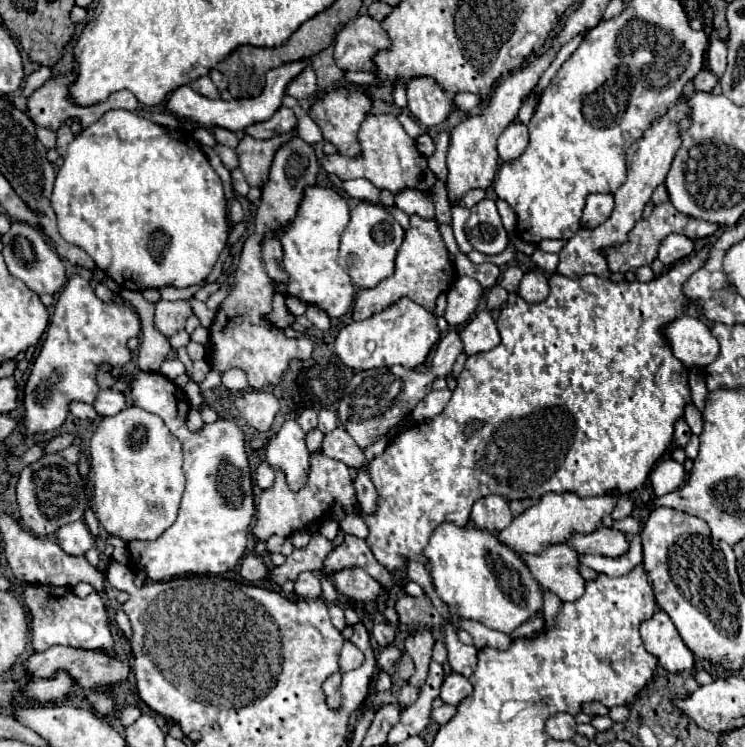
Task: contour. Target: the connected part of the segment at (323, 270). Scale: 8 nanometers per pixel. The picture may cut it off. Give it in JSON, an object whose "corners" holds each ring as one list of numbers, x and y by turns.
{"corners":[[308,185,298,213,280,233,284,247,282,267,288,273,286,291,290,297,298,297,308,305,320,307,330,319,342,317,354,299,354,285,346,269,338,263,338,243,350,221,350,207,346,197,332,187]]}

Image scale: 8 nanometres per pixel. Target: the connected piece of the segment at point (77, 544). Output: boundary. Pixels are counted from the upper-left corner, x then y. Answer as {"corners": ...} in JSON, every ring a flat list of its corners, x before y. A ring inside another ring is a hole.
{"corners":[[82,519,60,527,56,533,56,541,70,555,84,555,94,547,94,535]]}

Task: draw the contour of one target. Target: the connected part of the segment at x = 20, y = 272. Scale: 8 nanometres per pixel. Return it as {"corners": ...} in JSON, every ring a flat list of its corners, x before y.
{"corners":[[14,221,10,231,6,235,2,235,2,243,4,243,4,259,8,265,8,271,26,283,28,289,32,289,34,293,42,295,42,293,58,293,64,283,66,283,66,267,62,263,62,259,58,257,58,253,46,243,44,235,30,223,24,221]]}

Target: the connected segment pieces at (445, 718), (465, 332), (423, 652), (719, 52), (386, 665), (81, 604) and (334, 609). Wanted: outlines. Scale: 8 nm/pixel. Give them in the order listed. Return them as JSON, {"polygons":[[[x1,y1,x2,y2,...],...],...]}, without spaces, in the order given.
{"polygons":[[[444,703,442,707,438,707,438,709,432,709,432,719,436,721,436,723,440,723,440,725,444,725,444,723,448,723,452,717,456,715,456,705,450,705,450,703]],[[488,309,478,311,468,325,460,333,464,341,464,353,474,355,488,349,494,349,500,343,500,335,496,329,496,323,492,319,492,313]],[[424,631,424,633,416,633,412,637,408,637,404,641,404,649,406,653,414,659,416,663,416,673,412,675,410,683,414,685,420,685,424,683,426,679,426,673,428,673,428,665,432,661,432,647,434,647,434,637,430,631]],[[710,39,710,45,708,45,708,67,718,75,722,77,724,71,726,71,726,57,728,57,728,49,726,45,720,41,720,39]],[[390,645,390,647,386,647,386,649,382,649,380,651,380,655,378,655,378,669,380,671,386,671,386,673,390,673,392,671,392,667,394,667,394,663,398,661,398,657,400,657,402,653,398,651,398,647,394,647,394,645]],[[26,585,22,591,24,607,28,607,32,617,32,645,36,651,44,651,52,645,72,645,82,649,108,649,112,651,114,641,108,627,108,613,104,601,98,593,84,599,70,593,66,587,52,585]],[[332,605,332,607,330,607,330,617,332,617,332,625,334,625,338,631,342,631,342,629,346,627,344,611,342,611,340,605]]]}

